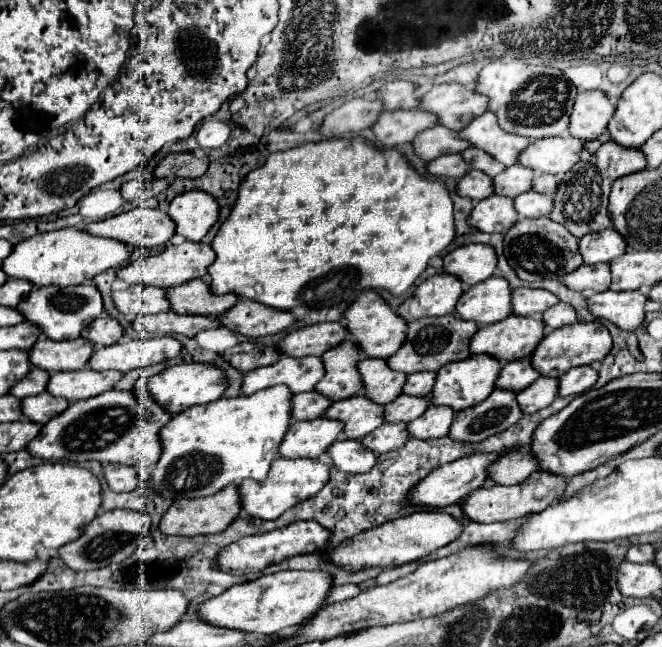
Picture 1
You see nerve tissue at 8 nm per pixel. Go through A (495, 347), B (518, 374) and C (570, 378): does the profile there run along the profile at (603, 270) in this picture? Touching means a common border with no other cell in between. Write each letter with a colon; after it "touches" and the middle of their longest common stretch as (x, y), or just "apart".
A: apart
B: apart
C: apart

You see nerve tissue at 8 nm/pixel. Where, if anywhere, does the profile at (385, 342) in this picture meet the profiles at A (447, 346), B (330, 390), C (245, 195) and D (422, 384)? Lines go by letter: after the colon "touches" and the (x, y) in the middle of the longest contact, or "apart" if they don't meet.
A: touches (401, 344)
B: touches (355, 343)
C: touches (361, 292)
D: apart

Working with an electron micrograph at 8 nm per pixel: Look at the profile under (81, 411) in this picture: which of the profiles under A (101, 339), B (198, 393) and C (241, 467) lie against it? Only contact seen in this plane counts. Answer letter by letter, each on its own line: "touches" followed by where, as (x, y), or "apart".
A: apart
B: touches (160, 405)
C: touches (160, 443)

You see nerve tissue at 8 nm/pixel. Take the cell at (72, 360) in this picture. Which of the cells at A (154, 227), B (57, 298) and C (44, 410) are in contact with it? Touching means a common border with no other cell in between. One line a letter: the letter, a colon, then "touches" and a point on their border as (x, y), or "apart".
A: apart
B: touches (59, 340)
C: apart

